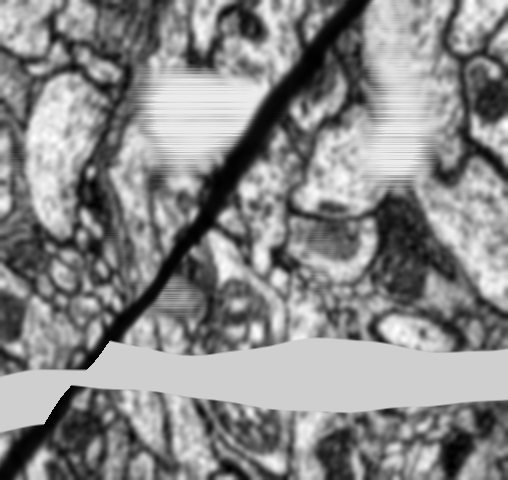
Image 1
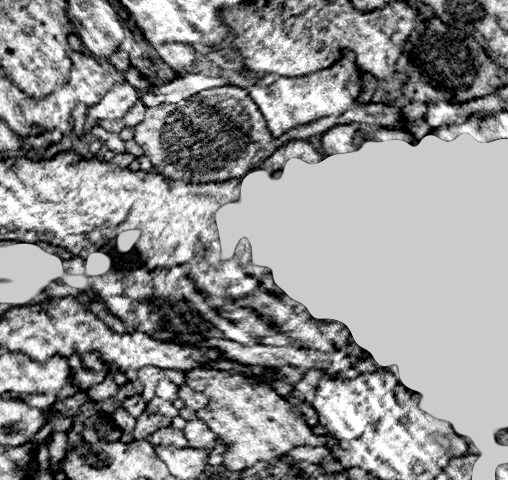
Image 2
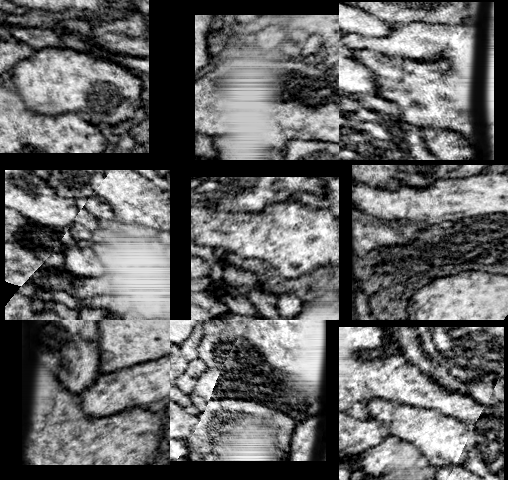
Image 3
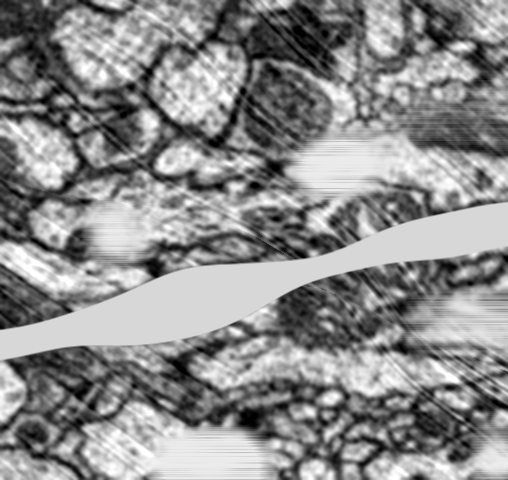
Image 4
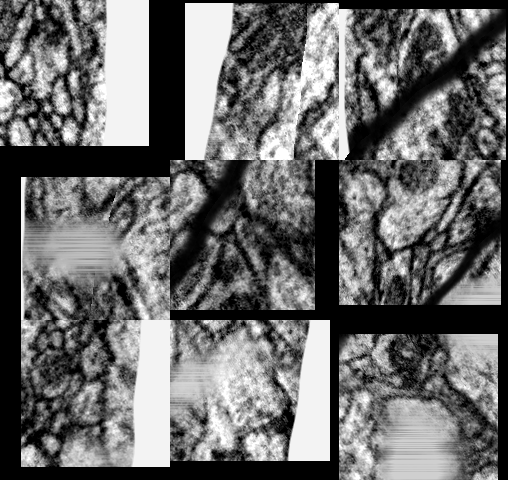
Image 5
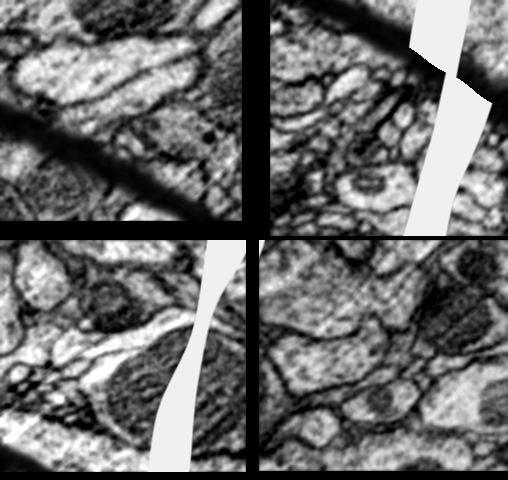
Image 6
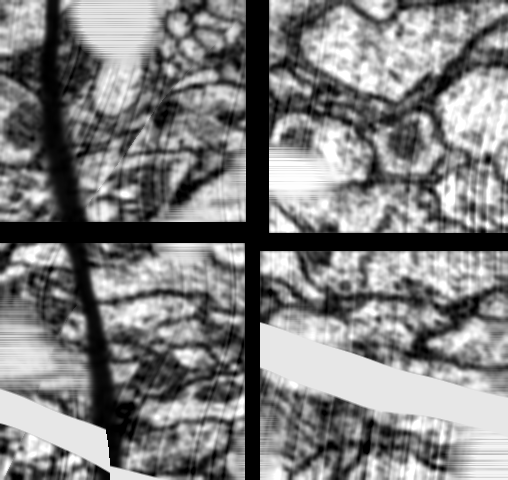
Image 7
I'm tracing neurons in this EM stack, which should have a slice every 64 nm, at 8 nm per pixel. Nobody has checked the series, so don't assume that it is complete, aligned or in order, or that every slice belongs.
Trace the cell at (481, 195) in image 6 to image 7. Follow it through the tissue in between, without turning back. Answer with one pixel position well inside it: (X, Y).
(66, 462)

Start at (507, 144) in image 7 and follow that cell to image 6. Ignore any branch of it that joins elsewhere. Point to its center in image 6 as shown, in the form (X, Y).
(317, 367)

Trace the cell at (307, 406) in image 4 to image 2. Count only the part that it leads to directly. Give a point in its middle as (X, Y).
(192, 400)

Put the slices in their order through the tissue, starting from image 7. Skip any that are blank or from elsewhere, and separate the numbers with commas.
7, 1, 3, 4, 5, 2, 6

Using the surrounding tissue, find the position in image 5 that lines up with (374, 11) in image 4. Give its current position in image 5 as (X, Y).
(428, 410)

